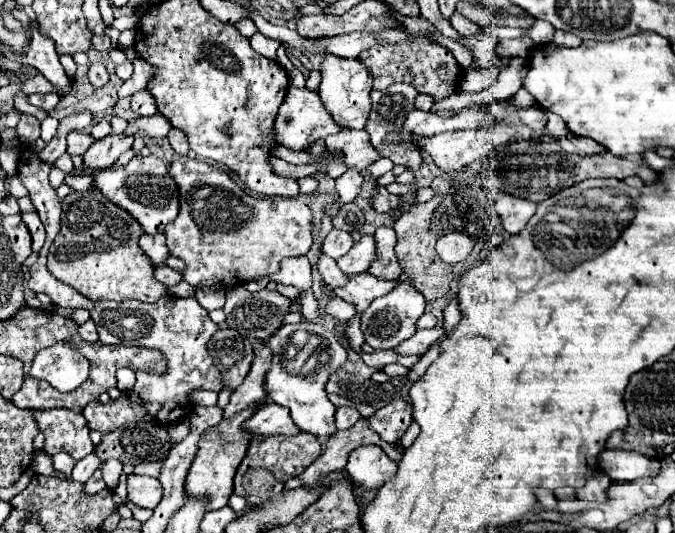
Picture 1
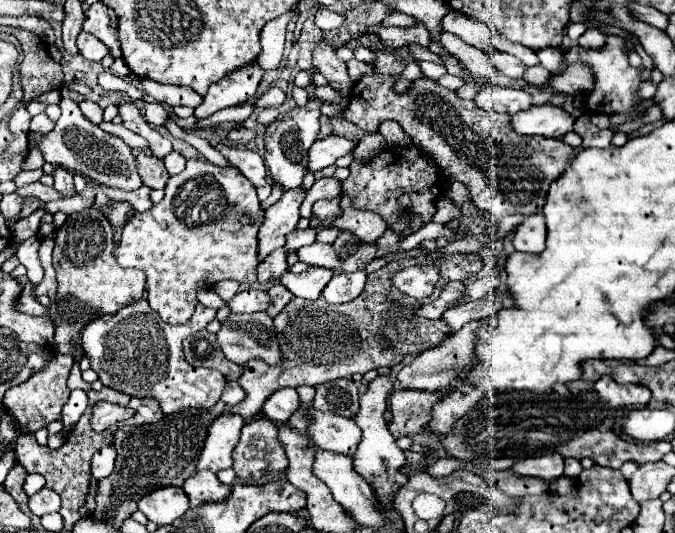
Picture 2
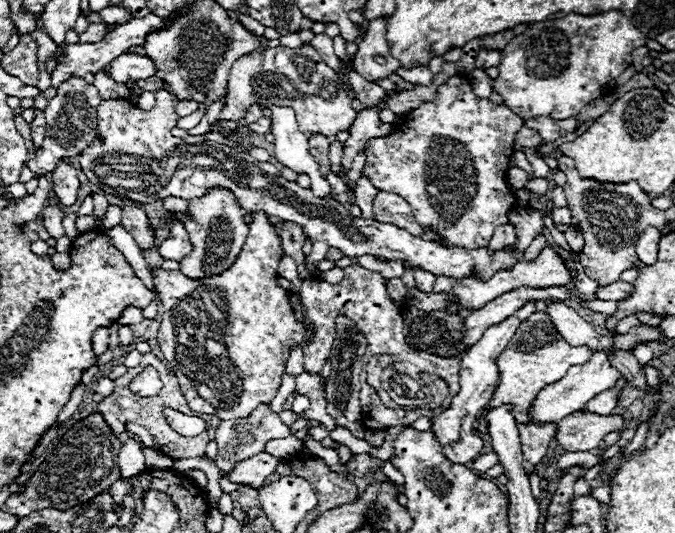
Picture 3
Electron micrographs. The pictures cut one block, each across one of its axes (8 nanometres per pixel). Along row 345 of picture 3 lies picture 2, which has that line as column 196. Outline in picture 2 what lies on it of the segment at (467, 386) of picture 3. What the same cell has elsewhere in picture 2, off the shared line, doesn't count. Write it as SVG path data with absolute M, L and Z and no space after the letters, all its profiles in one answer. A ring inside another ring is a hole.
M200 470L194 476L190 476L184 482L184 492L190 498L190 508L198 508L200 504L216 504L216 502L224 502L226 496L232 492L230 486L222 484L214 472L208 470Z

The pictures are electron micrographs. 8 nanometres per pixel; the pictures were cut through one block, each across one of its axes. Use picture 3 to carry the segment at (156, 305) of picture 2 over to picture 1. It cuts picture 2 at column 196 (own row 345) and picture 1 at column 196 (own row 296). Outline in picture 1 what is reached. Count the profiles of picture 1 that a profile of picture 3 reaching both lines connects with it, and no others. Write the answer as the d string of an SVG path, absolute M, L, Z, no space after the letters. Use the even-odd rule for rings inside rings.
M174 154L174 162L170 166L170 174L180 192L180 212L172 224L164 228L166 246L170 254L184 260L184 280L198 286L220 286L226 280L226 288L242 286L248 280L260 276L272 276L280 268L282 258L304 256L312 246L312 212L298 198L254 198L244 192L226 170L216 164L192 160L186 156Z

